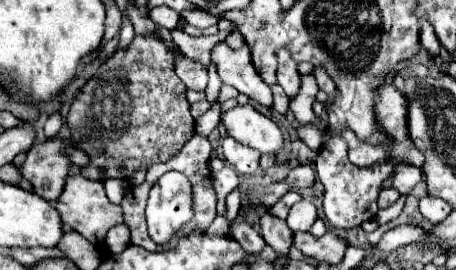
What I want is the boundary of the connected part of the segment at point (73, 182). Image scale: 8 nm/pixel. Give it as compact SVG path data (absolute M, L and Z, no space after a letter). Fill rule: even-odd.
M73 174L67 178L65 190L61 198L55 204L57 212L61 214L63 224L71 226L71 230L77 230L81 236L89 236L91 243L100 243L100 239L105 239L107 231L117 223L123 222L123 212L120 205L111 204L105 194L105 186L99 180L89 180L81 174Z

